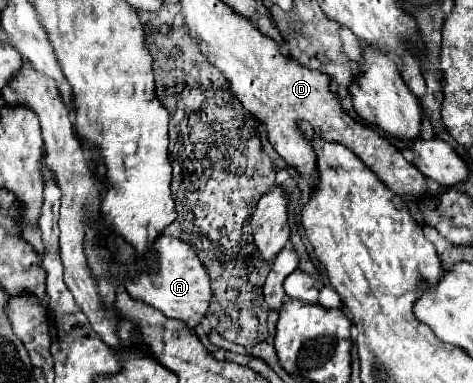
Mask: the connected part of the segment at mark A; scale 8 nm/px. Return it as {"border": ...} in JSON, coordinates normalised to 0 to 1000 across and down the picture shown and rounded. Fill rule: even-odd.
{"border":[[[338,614],[338,624],[326,634],[326,655],[334,661],[338,713],[326,718],[326,728],[300,713],[292,718],[283,739],[271,734],[266,755],[275,775],[321,796],[326,807],[342,812],[359,833],[381,833],[393,854],[414,854],[436,828],[444,786],[448,786],[444,728],[440,728],[440,708],[431,687],[423,687],[414,655],[397,634],[355,619],[355,614]]]}

